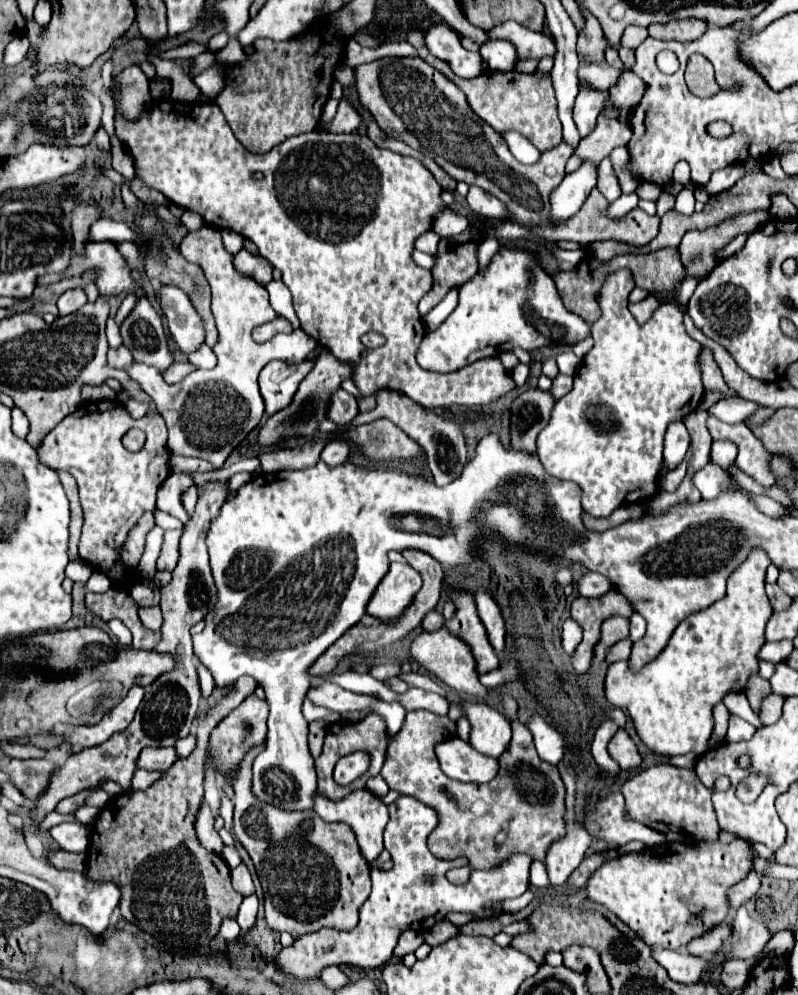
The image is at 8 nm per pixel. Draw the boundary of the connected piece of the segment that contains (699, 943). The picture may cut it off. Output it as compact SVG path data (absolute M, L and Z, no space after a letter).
M720 923L718 927L714 927L714 931L710 931L710 935L702 935L700 939L694 939L692 943L688 943L684 949L686 953L694 955L694 957L710 957L718 951L718 947L722 945L722 939L730 933L730 923Z

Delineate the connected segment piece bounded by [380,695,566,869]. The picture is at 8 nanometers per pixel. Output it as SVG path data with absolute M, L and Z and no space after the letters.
M502 695L504 713L512 717L512 741L508 751L498 759L498 775L484 785L458 783L446 777L436 761L434 743L450 737L456 725L448 717L430 711L410 711L402 731L388 743L382 765L382 779L392 791L406 793L438 809L440 825L430 833L428 847L440 859L468 857L472 869L496 867L506 855L516 851L544 859L550 843L564 835L564 783L554 765L542 761L526 725L516 719L518 705L510 695Z

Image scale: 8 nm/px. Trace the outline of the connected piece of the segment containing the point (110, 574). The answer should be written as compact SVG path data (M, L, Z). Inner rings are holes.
M94 401L82 403L74 415L62 419L62 423L46 435L42 451L38 451L44 465L64 469L76 479L84 509L84 527L78 553L94 569L102 571L118 591L128 591L134 581L132 571L122 561L126 537L146 511L154 511L156 491L170 475L170 451L166 447L166 439L168 431L160 413L152 413L144 419L132 419L126 407L118 401ZM132 427L146 433L146 443L138 453L126 451L120 441Z

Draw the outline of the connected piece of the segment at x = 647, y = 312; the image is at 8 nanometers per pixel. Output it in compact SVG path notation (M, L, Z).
M648 295L644 301L634 303L634 305L630 305L628 309L630 309L630 313L638 319L638 323L646 323L646 321L652 317L652 313L658 309L658 305L660 305L658 297L656 297L656 295Z

